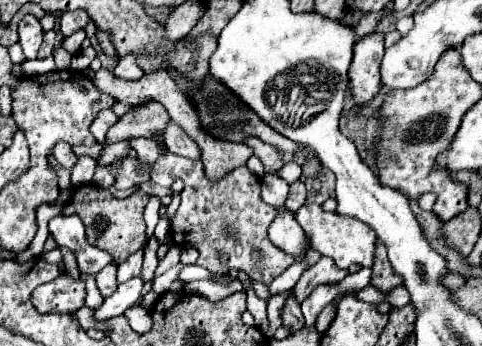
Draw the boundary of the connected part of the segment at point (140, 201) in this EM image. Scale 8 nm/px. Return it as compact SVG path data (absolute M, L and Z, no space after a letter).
M84 184L74 190L74 196L64 212L66 214L78 212L80 220L86 226L86 240L92 246L108 252L116 264L122 264L130 256L130 252L138 250L146 242L146 222L142 218L146 202L148 194L144 190L136 190L126 198L116 198L104 188L98 188L94 184Z

